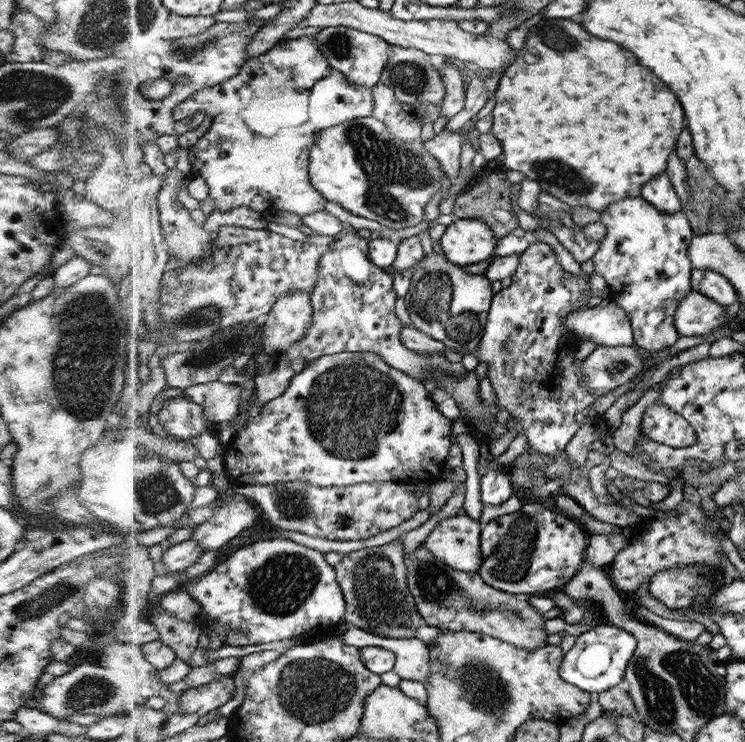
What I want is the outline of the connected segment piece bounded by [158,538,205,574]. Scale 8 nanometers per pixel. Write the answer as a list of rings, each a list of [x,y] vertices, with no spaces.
[[[192,538],[174,545],[166,553],[160,553],[158,556],[164,568],[174,574],[175,572],[186,572],[190,566],[194,566],[202,558],[204,553],[204,546]]]

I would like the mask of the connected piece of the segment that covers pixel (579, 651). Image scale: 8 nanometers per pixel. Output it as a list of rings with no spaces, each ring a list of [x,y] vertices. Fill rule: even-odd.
[[[600,622],[577,636],[574,646],[564,655],[560,674],[572,686],[588,693],[600,693],[611,690],[614,686],[623,686],[623,678],[636,647],[637,640],[631,631]]]

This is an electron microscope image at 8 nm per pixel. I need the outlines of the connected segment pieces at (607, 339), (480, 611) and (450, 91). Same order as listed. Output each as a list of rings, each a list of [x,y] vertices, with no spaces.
[[[610,296],[594,307],[571,312],[564,319],[567,331],[604,346],[632,346],[635,344],[630,317]]]
[[[424,544],[407,555],[407,582],[411,594],[414,596],[419,613],[426,619],[428,626],[451,631],[472,631],[484,633],[494,638],[502,638],[504,642],[511,642],[514,646],[536,650],[547,645],[547,636],[544,631],[544,618],[534,607],[530,606],[527,597],[519,597],[508,591],[496,590],[484,582],[477,572],[457,571],[455,568],[442,562],[428,551]]]
[[[445,63],[443,68],[440,74],[444,78],[446,94],[441,101],[441,106],[443,106],[444,118],[449,121],[464,108],[465,83],[458,67]]]

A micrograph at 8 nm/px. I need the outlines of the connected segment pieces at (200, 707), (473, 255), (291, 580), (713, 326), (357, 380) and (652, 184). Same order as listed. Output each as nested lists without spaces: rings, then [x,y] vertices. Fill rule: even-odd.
[[[216,680],[186,691],[182,695],[183,701],[178,713],[182,715],[199,714],[204,717],[209,712],[219,709],[220,706],[228,704],[232,698],[234,698],[232,691]]]
[[[455,218],[438,241],[448,260],[466,267],[494,256],[497,239],[486,222],[475,218]]]
[[[268,539],[248,542],[238,551],[190,583],[186,592],[203,606],[203,614],[213,621],[222,621],[229,630],[228,645],[250,646],[288,640],[314,628],[333,628],[347,616],[347,595],[340,586],[339,571],[326,560],[326,554],[302,546],[294,540]]]
[[[692,290],[676,309],[675,326],[680,336],[708,336],[726,323],[724,318],[725,306],[702,291]]]
[[[340,353],[326,355],[318,360],[311,361],[306,367],[299,369],[294,377],[290,388],[284,393],[284,396],[276,398],[266,404],[264,411],[258,417],[251,417],[246,425],[246,428],[238,433],[238,436],[233,441],[233,446],[244,458],[246,464],[238,464],[240,470],[246,474],[236,474],[236,479],[240,476],[240,482],[246,484],[254,484],[256,486],[270,486],[270,484],[280,484],[280,482],[310,482],[314,486],[352,486],[362,483],[376,482],[416,482],[425,481],[430,486],[440,482],[440,474],[442,474],[442,466],[446,462],[446,456],[450,452],[450,428],[453,428],[453,423],[444,418],[432,398],[430,392],[426,390],[424,383],[416,380],[404,371],[388,366],[376,353]]]
[[[662,173],[648,181],[643,186],[641,197],[646,198],[648,203],[662,212],[672,214],[681,211],[681,200],[667,173]]]

